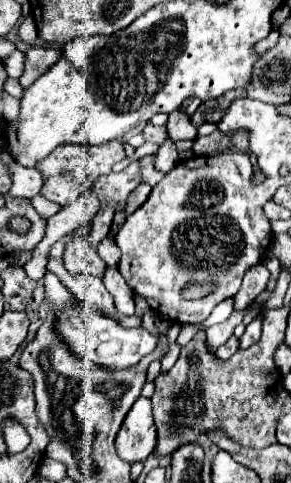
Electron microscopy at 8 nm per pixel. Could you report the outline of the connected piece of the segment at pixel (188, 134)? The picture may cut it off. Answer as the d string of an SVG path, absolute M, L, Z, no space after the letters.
M179 110L171 112L167 130L169 130L171 138L175 138L175 140L193 140L197 136L197 128L193 126L191 118L187 114L181 114Z

